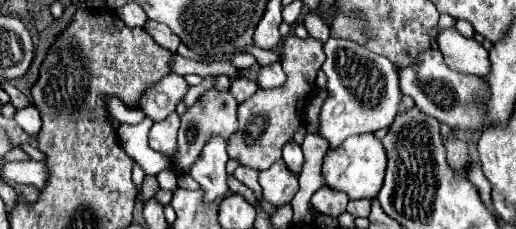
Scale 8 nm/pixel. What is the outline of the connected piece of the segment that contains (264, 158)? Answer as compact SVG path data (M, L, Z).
M288 36L284 42L282 52L282 68L288 76L286 84L280 88L272 88L268 92L256 92L250 100L242 102L238 106L238 130L230 136L226 142L228 156L238 160L242 166L248 166L252 170L266 170L274 160L282 158L282 144L292 138L294 130L302 124L302 114L306 106L306 98L310 90L314 90L316 74L320 66L324 64L324 44L314 38L298 38Z

